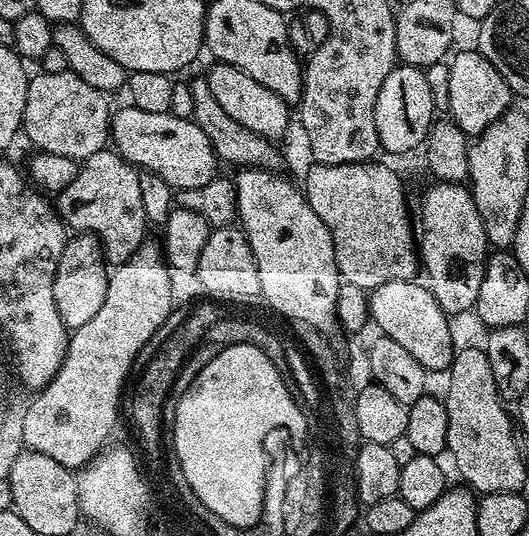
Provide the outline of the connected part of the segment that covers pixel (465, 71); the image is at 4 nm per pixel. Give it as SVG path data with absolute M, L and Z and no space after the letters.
M471 47L457 53L449 61L449 103L445 109L451 112L448 113L450 120L455 121L468 138L474 139L485 131L485 127L489 127L489 123L512 108L513 94L509 83L501 79L501 71L497 71L497 67L493 67L478 48Z

